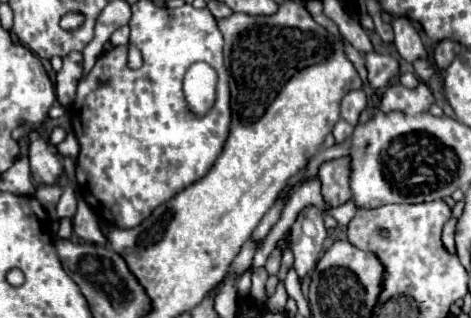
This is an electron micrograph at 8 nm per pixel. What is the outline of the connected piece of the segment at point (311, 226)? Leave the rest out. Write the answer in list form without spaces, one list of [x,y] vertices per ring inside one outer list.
[[[306,206],[294,226],[290,228],[292,234],[292,252],[294,252],[294,268],[302,278],[308,270],[316,266],[316,260],[322,252],[322,242],[326,238],[324,216],[316,206]]]

